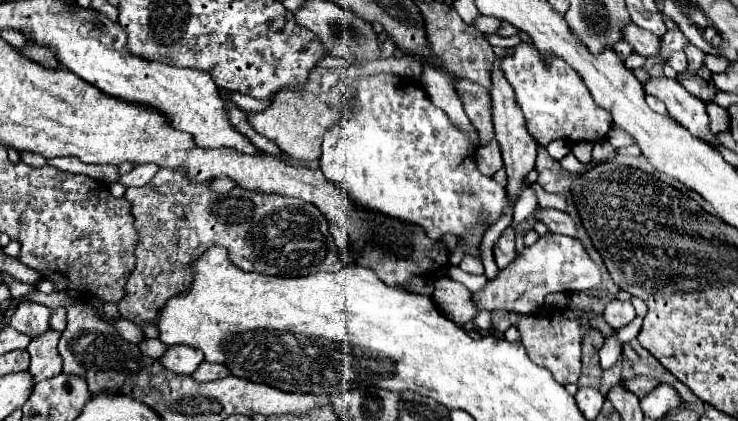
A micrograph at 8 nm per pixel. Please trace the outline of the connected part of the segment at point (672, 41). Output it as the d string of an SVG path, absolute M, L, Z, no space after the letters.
M675 28L675 30L667 30L667 34L663 36L663 46L661 46L659 56L655 56L655 58L647 58L645 68L657 66L657 64L665 64L667 58L669 58L669 54L673 54L673 52L677 52L677 50L683 50L683 48L689 46L689 44L691 44L691 42L683 36L683 32L681 32L679 28Z

